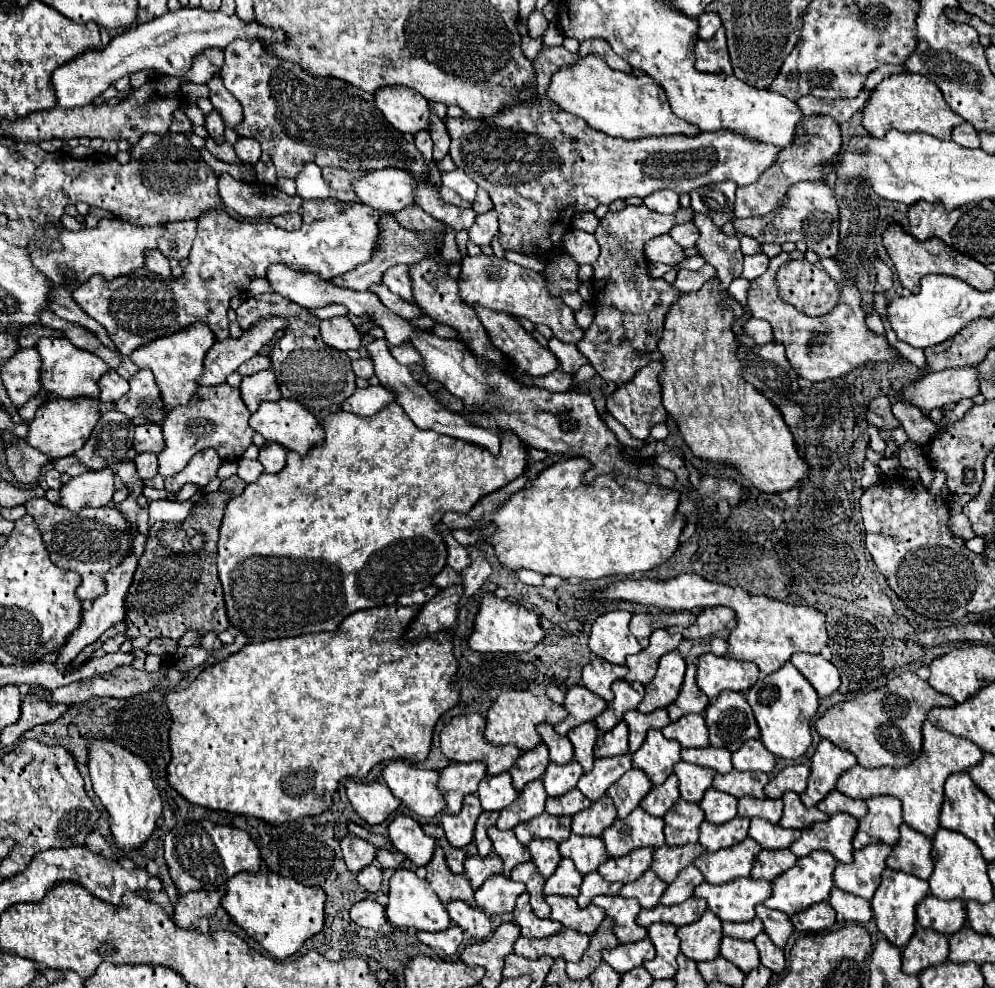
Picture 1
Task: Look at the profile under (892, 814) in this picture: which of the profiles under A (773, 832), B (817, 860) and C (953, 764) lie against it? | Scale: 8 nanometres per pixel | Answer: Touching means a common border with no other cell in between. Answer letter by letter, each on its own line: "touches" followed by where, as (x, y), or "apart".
A: apart
B: apart
C: touches (892, 796)

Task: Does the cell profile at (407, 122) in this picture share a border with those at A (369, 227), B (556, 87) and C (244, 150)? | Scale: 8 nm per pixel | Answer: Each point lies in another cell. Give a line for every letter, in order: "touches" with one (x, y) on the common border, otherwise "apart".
A: apart
B: apart
C: apart

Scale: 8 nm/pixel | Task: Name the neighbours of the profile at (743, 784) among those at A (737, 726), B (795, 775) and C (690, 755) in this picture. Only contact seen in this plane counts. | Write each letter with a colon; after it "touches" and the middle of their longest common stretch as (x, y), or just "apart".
A: apart
B: touches (765, 786)
C: touches (724, 773)

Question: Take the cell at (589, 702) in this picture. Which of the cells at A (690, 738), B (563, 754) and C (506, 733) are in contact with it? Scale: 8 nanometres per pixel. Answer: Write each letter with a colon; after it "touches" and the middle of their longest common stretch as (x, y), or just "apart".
A: apart
B: touches (557, 732)
C: touches (565, 716)

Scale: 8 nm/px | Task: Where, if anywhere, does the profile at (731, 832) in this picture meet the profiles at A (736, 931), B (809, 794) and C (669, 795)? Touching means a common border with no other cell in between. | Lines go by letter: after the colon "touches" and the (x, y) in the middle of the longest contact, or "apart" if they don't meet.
A: apart
B: apart
C: apart

